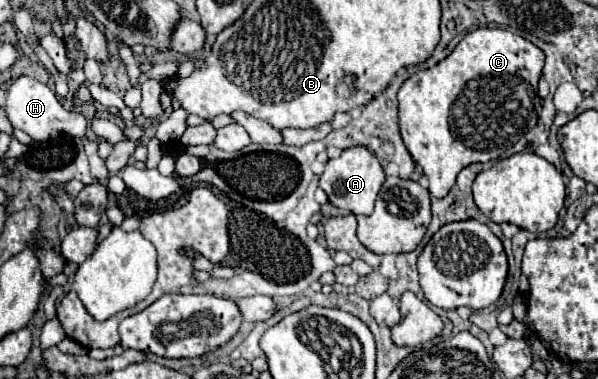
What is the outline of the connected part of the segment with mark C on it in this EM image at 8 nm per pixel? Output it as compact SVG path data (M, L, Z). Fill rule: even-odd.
M479 27L467 33L455 51L439 65L417 71L403 83L397 93L399 131L409 155L429 179L431 197L445 197L463 167L501 159L505 151L511 151L511 147L537 125L537 107L541 105L537 83L543 73L543 65L545 53L531 41L507 29Z

